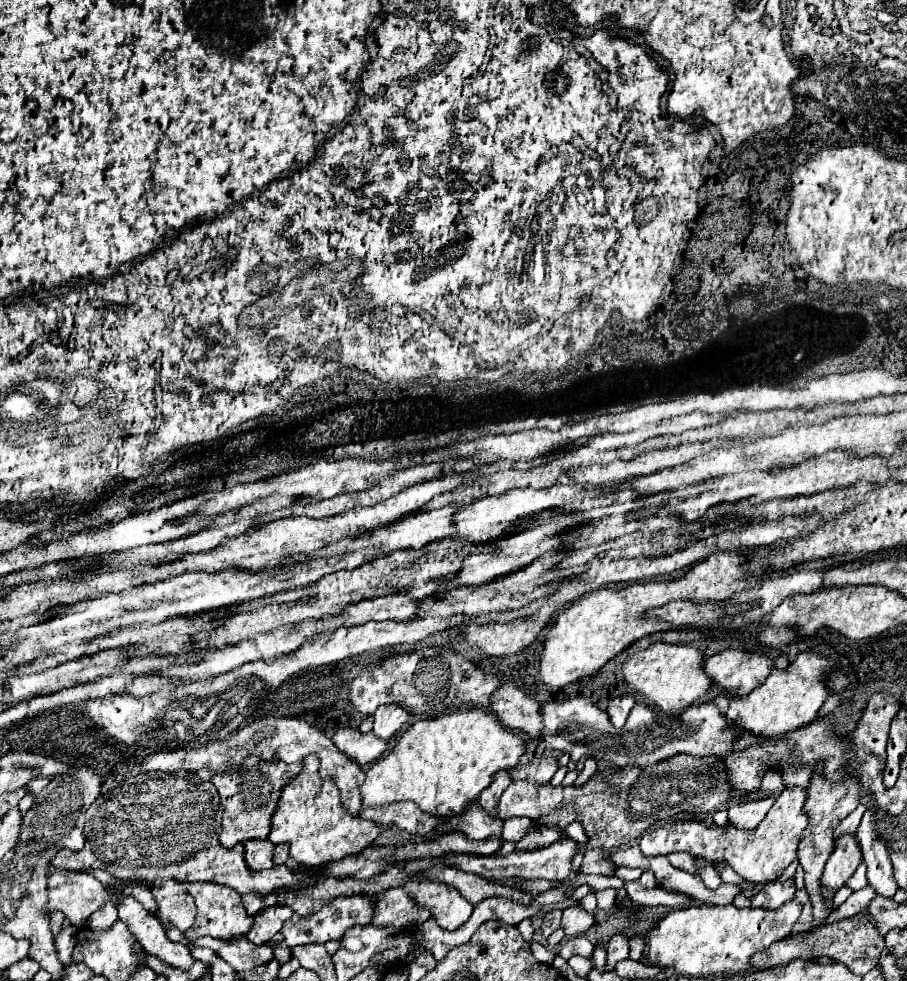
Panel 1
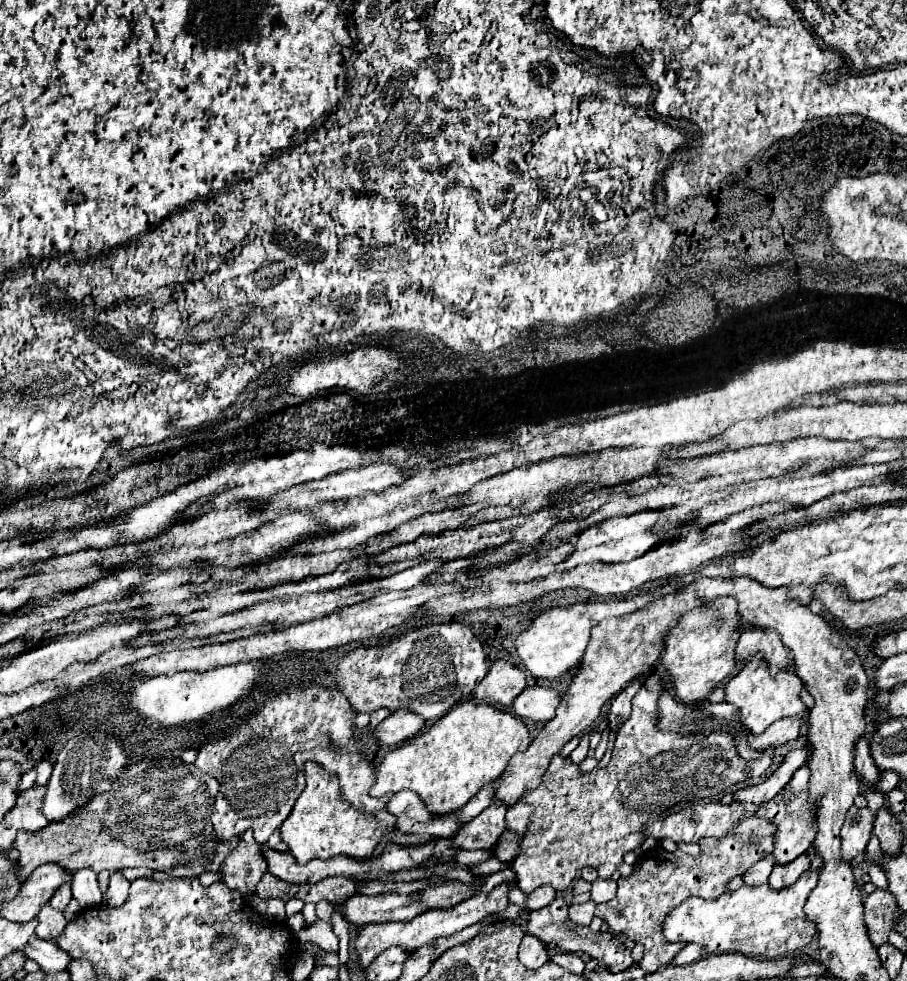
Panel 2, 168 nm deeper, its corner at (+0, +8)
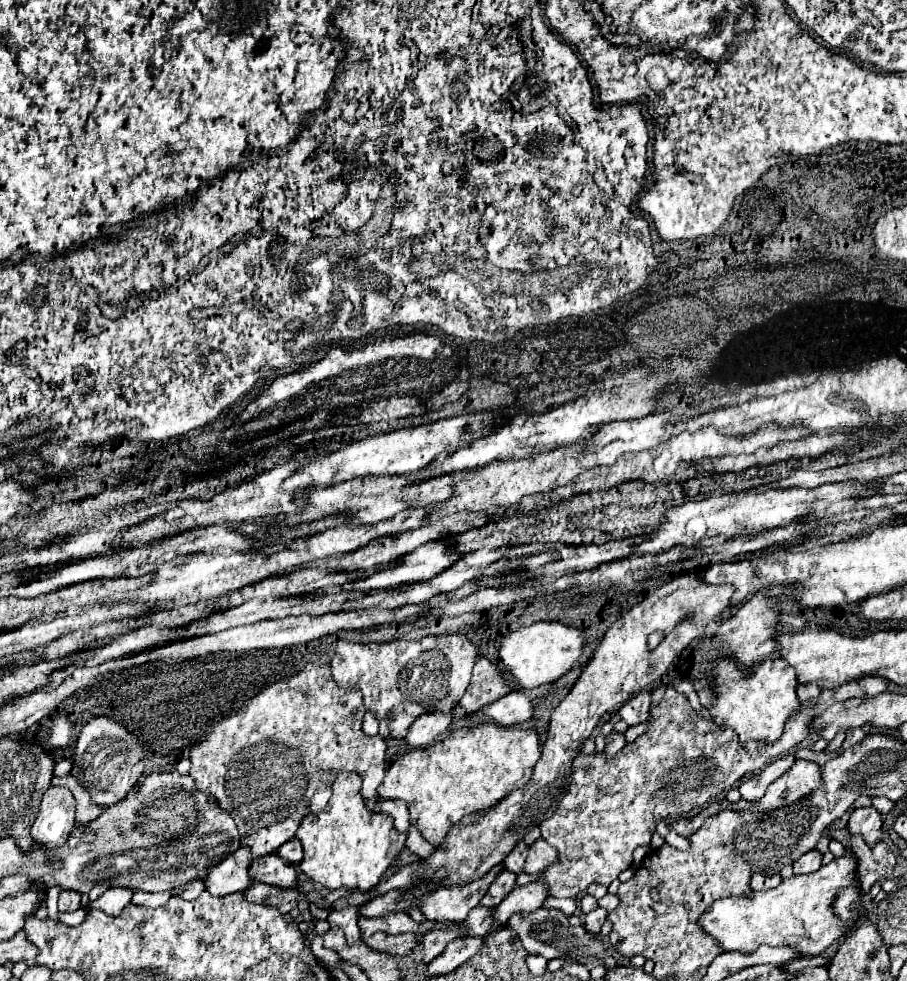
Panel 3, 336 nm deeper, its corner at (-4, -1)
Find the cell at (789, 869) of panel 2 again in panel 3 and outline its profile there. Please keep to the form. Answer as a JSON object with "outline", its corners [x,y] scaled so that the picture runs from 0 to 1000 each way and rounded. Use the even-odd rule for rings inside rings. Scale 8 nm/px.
{"outline":[[[895,866],[895,869],[891,869],[891,871],[886,871],[886,873],[882,873],[882,875],[878,877],[878,891],[897,889],[897,887],[902,887],[904,883],[906,883],[906,873],[904,873],[900,866]]]}

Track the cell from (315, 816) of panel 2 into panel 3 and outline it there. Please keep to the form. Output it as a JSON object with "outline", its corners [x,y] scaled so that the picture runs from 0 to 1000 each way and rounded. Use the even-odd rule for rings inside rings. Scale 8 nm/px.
{"outline":[[[375,787],[366,797],[366,813],[353,830],[337,830],[326,854],[335,862],[335,875],[329,885],[346,899],[370,905],[412,905],[432,877],[445,866],[445,850],[432,850],[432,834],[406,828],[397,811],[397,793],[390,787]]]}

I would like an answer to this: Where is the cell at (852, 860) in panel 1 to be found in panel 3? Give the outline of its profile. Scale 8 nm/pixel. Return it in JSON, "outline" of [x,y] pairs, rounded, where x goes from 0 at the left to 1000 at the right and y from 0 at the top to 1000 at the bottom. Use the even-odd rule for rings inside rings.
{"outline":[[[944,824],[935,836],[935,846],[942,852],[950,852],[957,862],[964,862],[972,852],[972,832],[966,824]]]}

